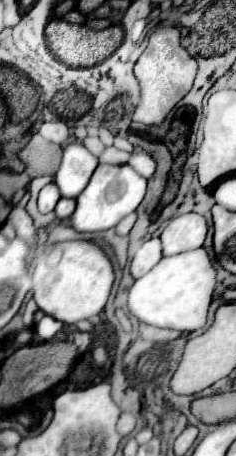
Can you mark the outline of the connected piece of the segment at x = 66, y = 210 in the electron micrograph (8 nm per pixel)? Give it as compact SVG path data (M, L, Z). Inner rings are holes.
M61 198L59 204L55 206L55 216L57 216L59 220L63 220L63 218L69 218L69 216L73 214L73 210L75 210L75 200L71 200L71 198Z

